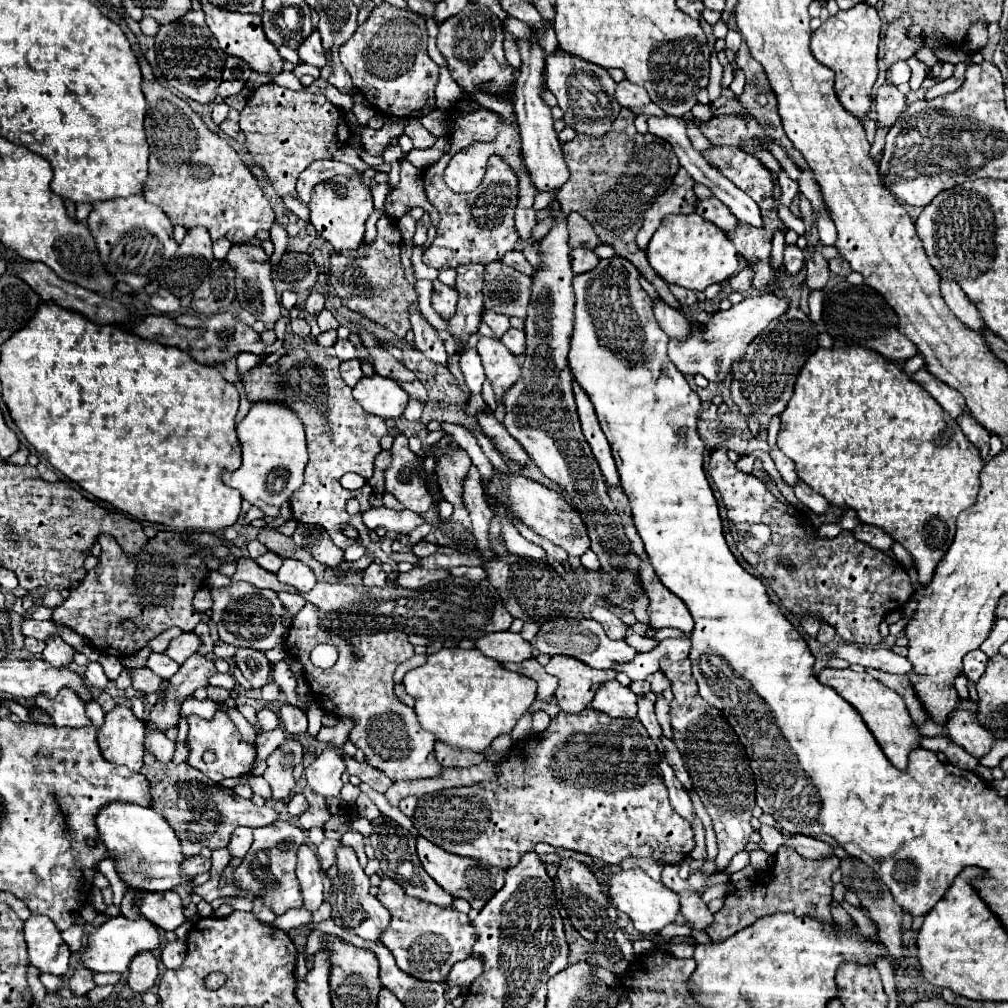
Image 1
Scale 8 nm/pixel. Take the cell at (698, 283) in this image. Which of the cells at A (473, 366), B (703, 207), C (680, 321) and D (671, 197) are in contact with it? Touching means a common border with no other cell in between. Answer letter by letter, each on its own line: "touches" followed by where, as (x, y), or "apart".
A: apart
B: touches (711, 222)
C: apart
D: touches (662, 220)

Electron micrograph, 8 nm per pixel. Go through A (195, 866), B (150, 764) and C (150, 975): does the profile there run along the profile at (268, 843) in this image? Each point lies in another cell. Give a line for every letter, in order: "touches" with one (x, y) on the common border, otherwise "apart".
A: apart
B: touches (267, 825)
C: apart

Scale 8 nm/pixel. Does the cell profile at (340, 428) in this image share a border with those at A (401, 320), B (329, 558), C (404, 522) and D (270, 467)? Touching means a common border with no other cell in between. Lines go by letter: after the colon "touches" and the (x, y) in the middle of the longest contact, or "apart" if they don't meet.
A: apart
B: touches (326, 531)
C: touches (364, 522)
D: touches (304, 433)

